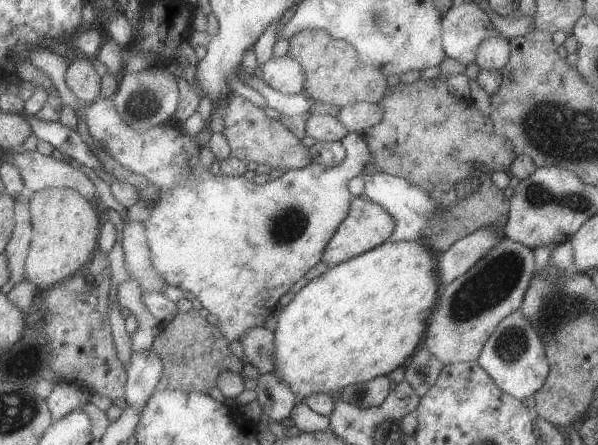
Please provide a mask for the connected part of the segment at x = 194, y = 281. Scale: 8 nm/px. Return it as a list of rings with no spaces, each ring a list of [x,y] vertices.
[[[29,48],[26,62],[51,80],[61,102],[65,106],[71,106],[76,116],[83,118],[93,140],[99,142],[115,162],[129,172],[143,176],[149,184],[157,188],[157,202],[153,203],[150,216],[143,221],[149,262],[167,285],[191,292],[208,314],[217,318],[215,326],[228,343],[239,340],[246,330],[263,327],[265,318],[278,309],[279,298],[321,260],[327,241],[331,240],[333,232],[347,216],[353,197],[347,190],[347,182],[360,174],[361,168],[371,160],[369,148],[361,134],[351,132],[341,138],[345,158],[333,168],[311,163],[299,170],[286,170],[278,178],[261,185],[244,175],[213,176],[199,162],[200,146],[195,142],[195,137],[185,134],[181,124],[153,126],[145,132],[137,132],[119,118],[113,98],[99,96],[97,100],[86,104],[72,94],[66,87],[64,75],[70,63],[68,59],[61,58],[46,48]]]

